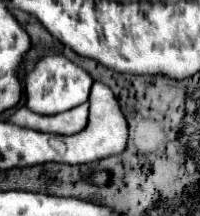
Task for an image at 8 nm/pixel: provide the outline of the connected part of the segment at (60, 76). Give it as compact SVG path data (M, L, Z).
M60 54L44 56L34 64L34 68L24 78L26 108L36 112L36 114L42 114L42 116L52 116L52 114L66 112L66 110L70 110L70 108L88 100L92 82L94 80L90 78L90 74L86 74L86 70L82 70L80 66L76 66L68 58L64 58Z

